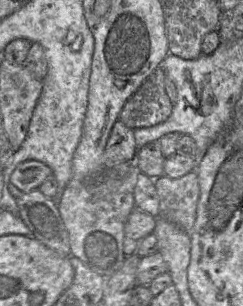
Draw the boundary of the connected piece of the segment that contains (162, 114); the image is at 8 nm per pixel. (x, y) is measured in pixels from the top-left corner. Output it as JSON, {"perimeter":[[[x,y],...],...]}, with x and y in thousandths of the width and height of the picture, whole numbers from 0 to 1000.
{"perimeter":[[[646,219],[523,327],[490,389],[531,418],[597,418],[679,399],[708,369],[712,333],[683,304],[679,232]]]}

